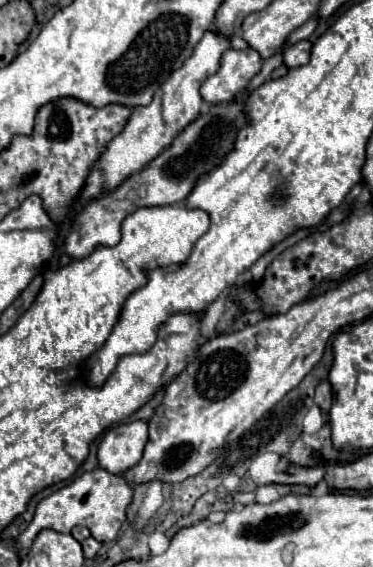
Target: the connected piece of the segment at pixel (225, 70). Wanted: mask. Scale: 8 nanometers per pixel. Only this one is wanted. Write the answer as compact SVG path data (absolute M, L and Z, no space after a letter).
M227 49L221 55L221 65L215 75L211 75L201 85L203 101L211 105L219 105L223 101L231 101L239 91L247 87L247 83L261 69L261 57L253 49Z

